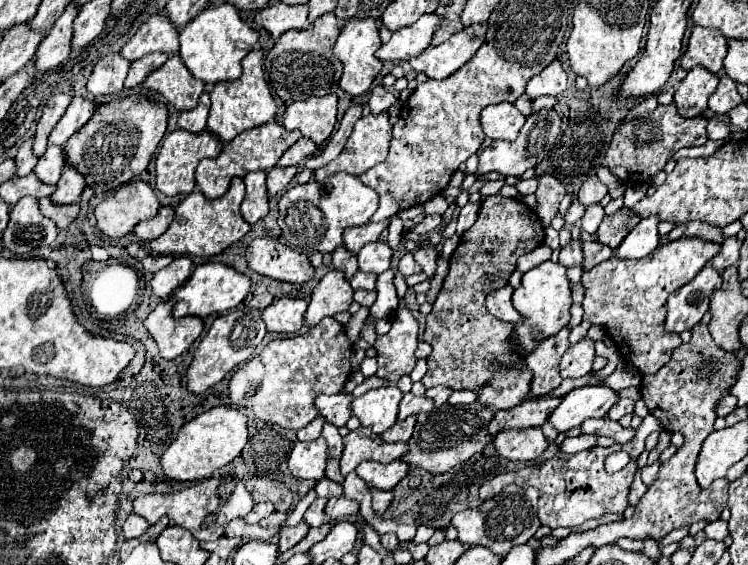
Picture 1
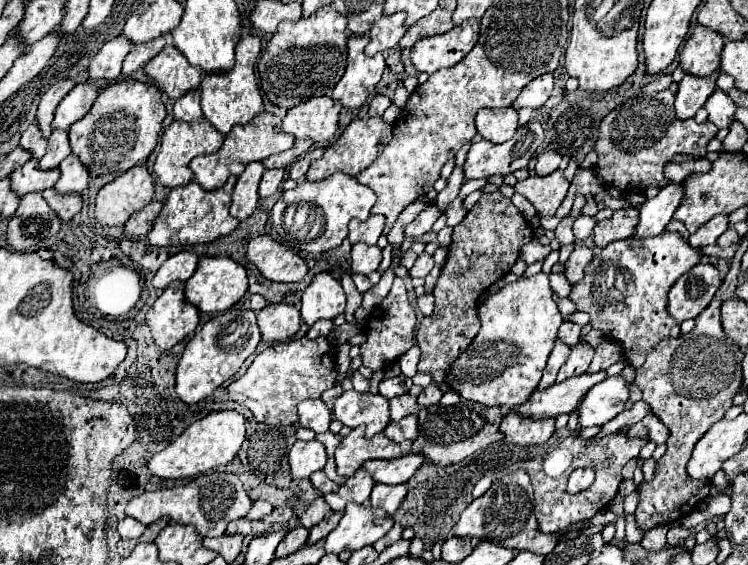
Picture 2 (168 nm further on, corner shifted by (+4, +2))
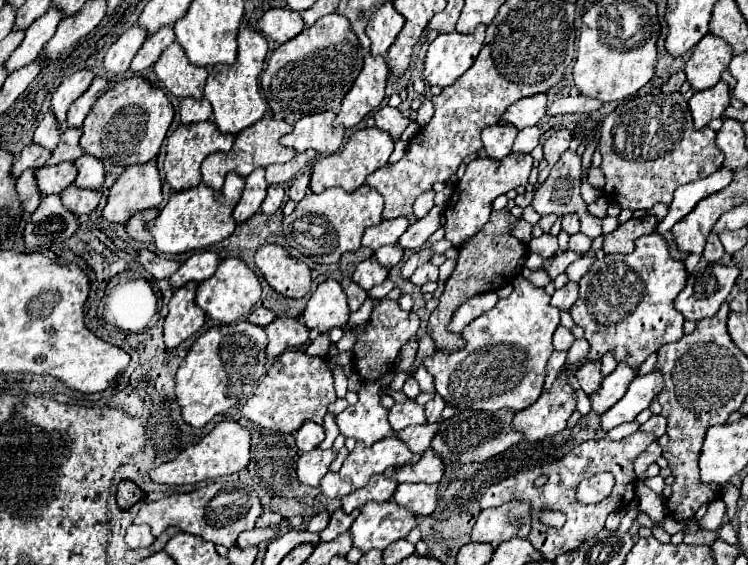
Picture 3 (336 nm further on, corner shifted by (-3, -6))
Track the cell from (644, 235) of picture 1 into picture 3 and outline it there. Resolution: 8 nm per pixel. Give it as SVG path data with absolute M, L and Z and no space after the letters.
M720 168L718 172L710 174L708 178L700 178L696 182L678 186L678 190L674 192L674 200L668 206L668 214L664 220L658 222L656 234L664 234L668 232L678 220L682 220L702 198L726 188L732 180L732 172L728 168Z

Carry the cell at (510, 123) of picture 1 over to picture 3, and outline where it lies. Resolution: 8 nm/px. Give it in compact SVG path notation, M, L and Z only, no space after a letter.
M494 124L494 126L486 126L482 130L482 144L484 144L484 150L490 158L504 158L512 152L512 146L514 146L514 140L516 140L516 126L510 126L510 124Z

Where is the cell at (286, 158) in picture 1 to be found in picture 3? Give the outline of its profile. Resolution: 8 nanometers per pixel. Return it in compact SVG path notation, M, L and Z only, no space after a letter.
M306 150L302 154L296 154L290 162L286 164L272 164L266 168L266 182L268 184L286 184L294 176L298 176L316 156L316 150Z

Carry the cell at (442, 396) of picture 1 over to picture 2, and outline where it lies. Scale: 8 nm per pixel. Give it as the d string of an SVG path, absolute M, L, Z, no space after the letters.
M431 384L431 386L427 386L427 388L419 394L417 400L419 400L421 406L429 408L429 406L433 406L433 404L439 404L441 396L443 396L443 390L441 390L437 384Z

